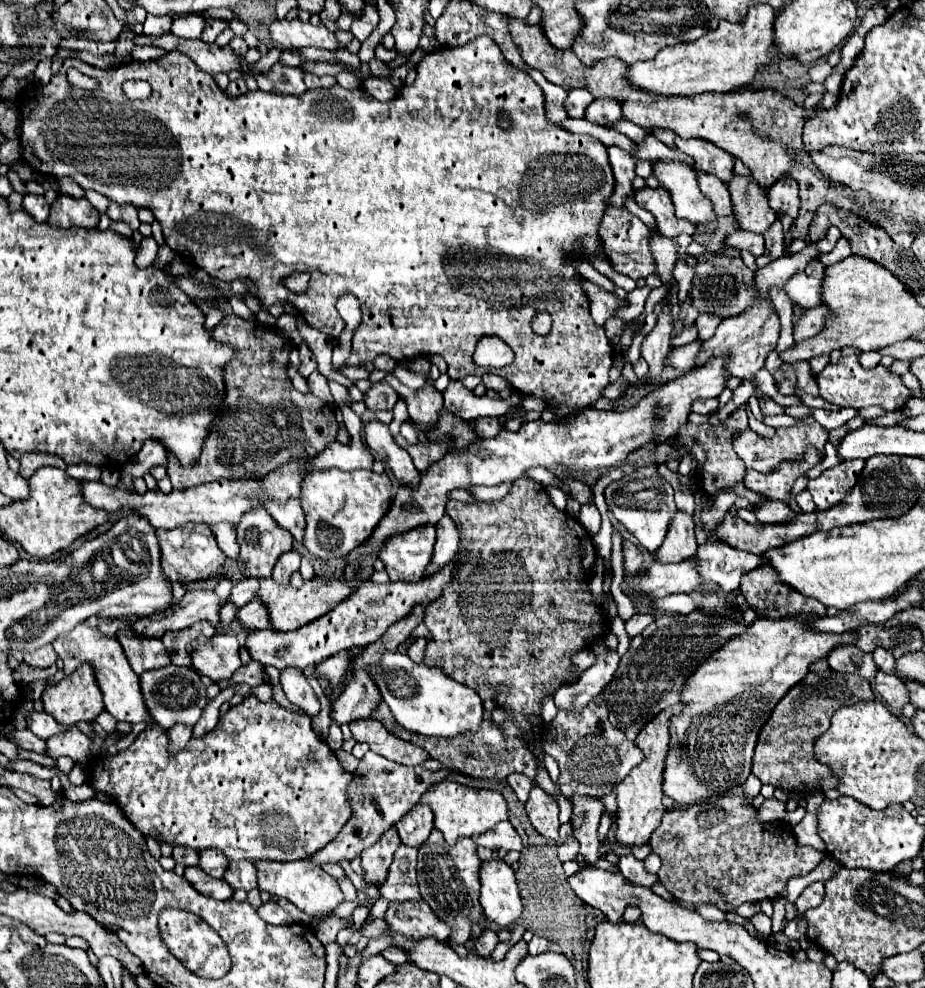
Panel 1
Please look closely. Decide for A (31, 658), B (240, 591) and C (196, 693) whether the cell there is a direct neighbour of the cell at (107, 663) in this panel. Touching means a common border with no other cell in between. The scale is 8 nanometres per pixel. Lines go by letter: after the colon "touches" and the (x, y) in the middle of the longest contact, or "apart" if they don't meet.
A: touches (53, 650)
B: apart
C: touches (143, 700)

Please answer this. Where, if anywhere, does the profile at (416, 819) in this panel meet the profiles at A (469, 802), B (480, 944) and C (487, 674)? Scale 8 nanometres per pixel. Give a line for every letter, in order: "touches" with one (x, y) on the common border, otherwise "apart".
A: touches (431, 811)
B: apart
C: apart

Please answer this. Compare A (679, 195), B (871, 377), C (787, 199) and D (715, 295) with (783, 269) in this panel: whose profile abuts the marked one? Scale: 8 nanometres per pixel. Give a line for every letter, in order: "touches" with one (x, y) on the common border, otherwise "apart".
A: apart
B: apart
C: apart
D: touches (752, 283)

